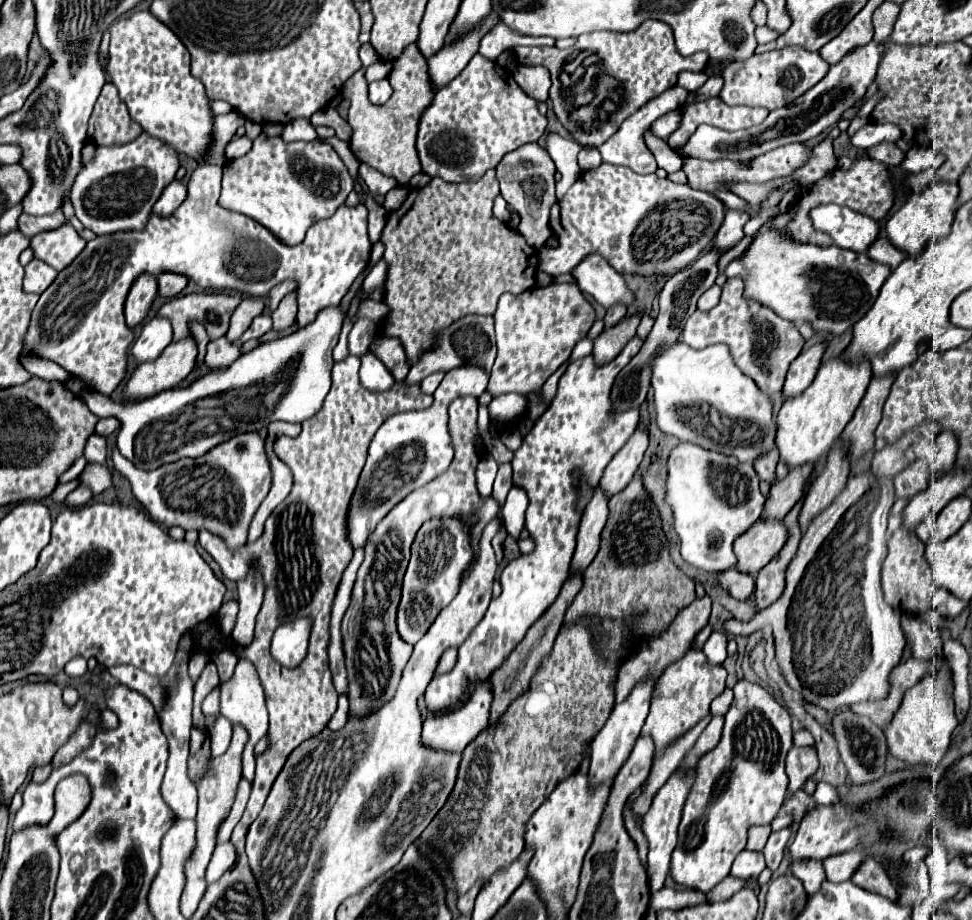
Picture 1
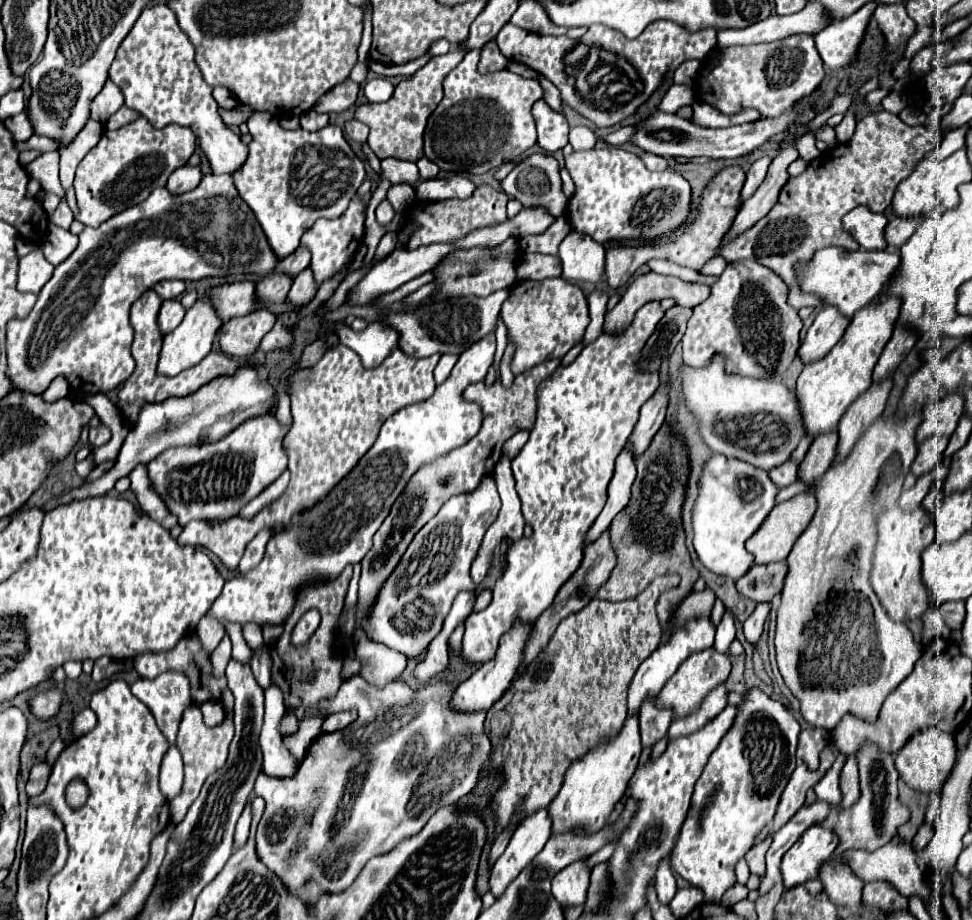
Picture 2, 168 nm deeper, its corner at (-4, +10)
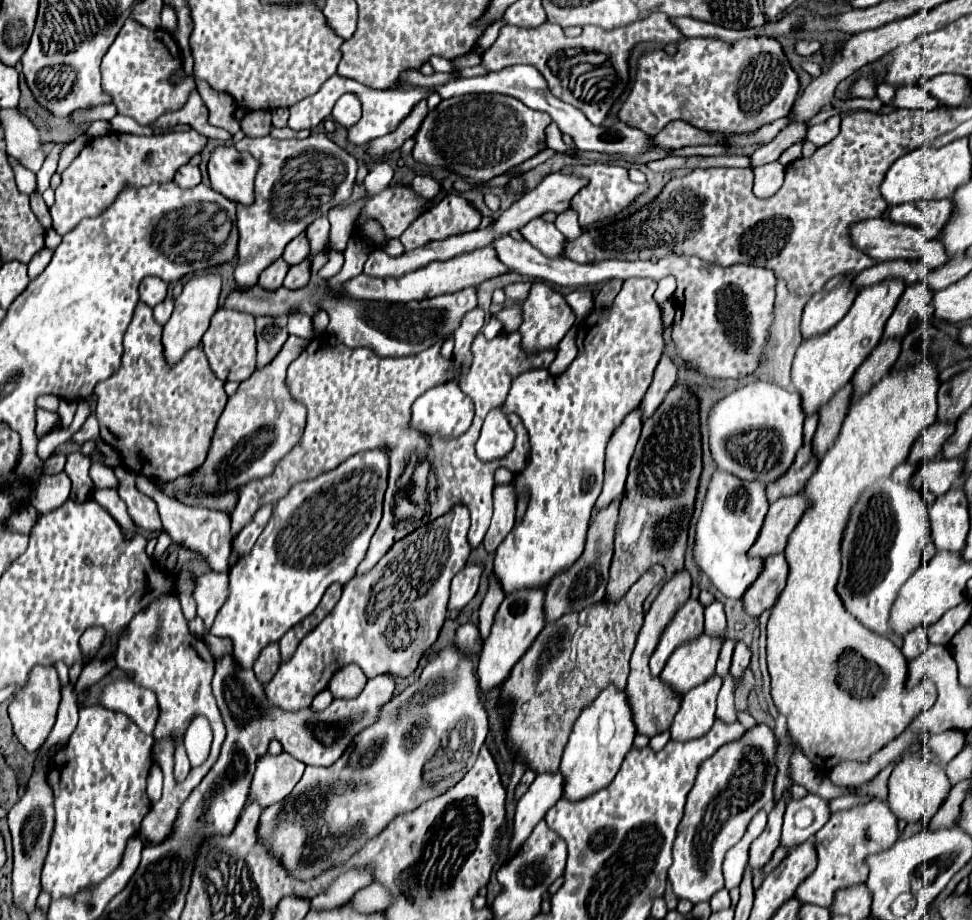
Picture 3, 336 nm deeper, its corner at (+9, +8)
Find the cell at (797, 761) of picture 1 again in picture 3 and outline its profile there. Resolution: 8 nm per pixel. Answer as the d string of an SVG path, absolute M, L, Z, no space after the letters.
M774 804L768 812L768 824L764 832L752 842L750 846L750 860L748 864L754 868L754 888L762 884L760 868L770 860L772 852L780 844L780 828L782 828L782 812L786 810L786 804Z

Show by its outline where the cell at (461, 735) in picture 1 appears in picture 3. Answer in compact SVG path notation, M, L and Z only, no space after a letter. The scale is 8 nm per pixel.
M544 588L506 594L504 602L500 604L500 608L496 612L492 632L484 640L482 656L478 660L478 684L480 684L482 692L488 692L488 690L500 686L508 678L512 666L520 660L520 656L530 648L534 638L540 634L540 630L544 628L542 604L544 604Z

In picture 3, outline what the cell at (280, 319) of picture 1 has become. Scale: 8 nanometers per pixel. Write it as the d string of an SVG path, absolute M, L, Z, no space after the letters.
M304 260L296 266L290 266L290 270L284 278L284 286L296 290L296 288L304 288L308 284L308 280L310 280L310 262Z

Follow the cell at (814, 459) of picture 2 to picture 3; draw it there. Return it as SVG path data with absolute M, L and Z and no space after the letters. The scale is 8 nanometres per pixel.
M846 384L846 388L842 388L826 406L822 406L822 410L818 412L820 414L820 420L818 420L818 428L816 428L816 434L814 434L814 440L812 440L812 448L814 448L814 454L818 458L822 458L828 448L834 444L838 432L840 432L840 426L846 418L846 412L848 412L848 400L852 396L852 384Z

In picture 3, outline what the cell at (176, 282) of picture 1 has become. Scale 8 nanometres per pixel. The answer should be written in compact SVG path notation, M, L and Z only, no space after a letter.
M146 278L140 284L140 300L146 302L148 306L156 306L160 304L168 294L168 284L164 280L158 278Z

